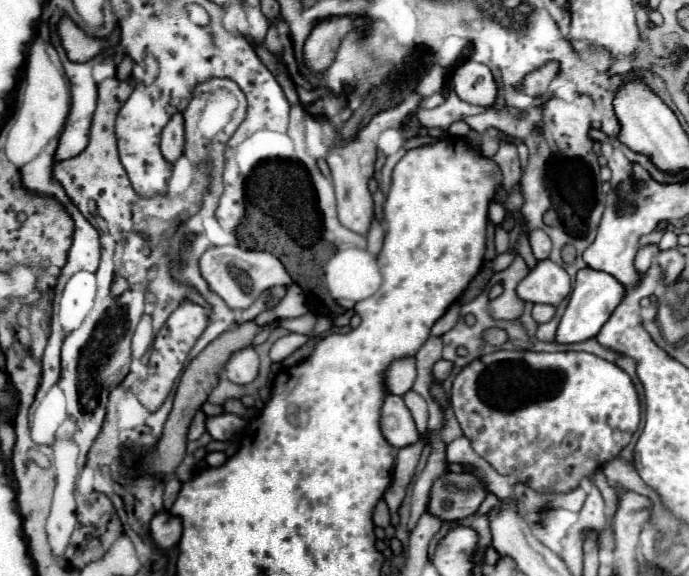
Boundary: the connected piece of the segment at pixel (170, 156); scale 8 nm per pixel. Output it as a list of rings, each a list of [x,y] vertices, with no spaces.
[[[174,114],[166,128],[162,130],[162,156],[168,164],[174,164],[184,152],[184,118],[182,114]]]

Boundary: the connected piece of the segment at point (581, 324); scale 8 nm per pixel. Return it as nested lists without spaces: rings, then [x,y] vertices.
[[[592,268],[580,270],[576,274],[576,286],[570,294],[566,312],[558,324],[556,342],[558,344],[576,344],[576,342],[584,342],[584,340],[594,338],[600,332],[600,328],[606,324],[606,320],[610,318],[614,308],[620,304],[622,296],[624,296],[624,286],[618,284],[606,272],[598,272]]]

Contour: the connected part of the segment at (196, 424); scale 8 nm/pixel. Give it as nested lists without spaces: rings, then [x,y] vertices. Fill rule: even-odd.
[[[198,412],[198,414],[194,416],[194,420],[192,420],[190,428],[188,428],[188,440],[198,440],[198,438],[206,432],[204,420],[206,420],[206,416],[204,416],[202,412]]]

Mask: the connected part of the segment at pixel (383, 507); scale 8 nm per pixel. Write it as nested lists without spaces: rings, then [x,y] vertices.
[[[380,500],[376,504],[376,510],[374,510],[374,524],[380,526],[380,528],[386,528],[390,526],[390,510],[388,510],[388,504],[384,500]]]

